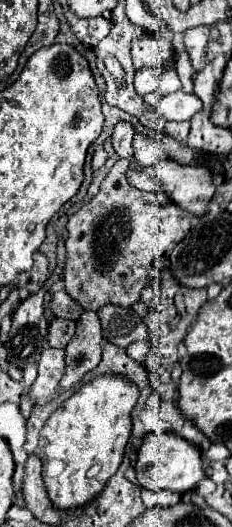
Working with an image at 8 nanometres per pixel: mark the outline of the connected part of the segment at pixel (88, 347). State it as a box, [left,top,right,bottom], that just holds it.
[59,311,103,391]

